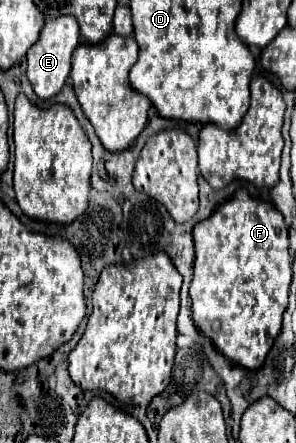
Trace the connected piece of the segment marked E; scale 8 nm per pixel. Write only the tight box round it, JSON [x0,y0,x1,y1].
[27,16,81,100]

